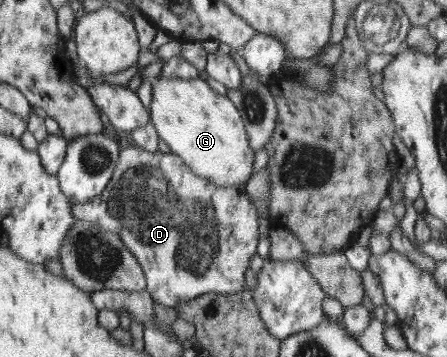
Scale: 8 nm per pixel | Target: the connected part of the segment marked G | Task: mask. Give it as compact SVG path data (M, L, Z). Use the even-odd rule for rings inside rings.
M158 76L158 79L152 82L152 98L150 103L152 122L156 132L170 147L172 154L182 158L196 175L217 186L244 188L244 181L248 181L248 176L252 173L255 152L250 147L242 112L227 95L216 93L199 76L195 79Z

